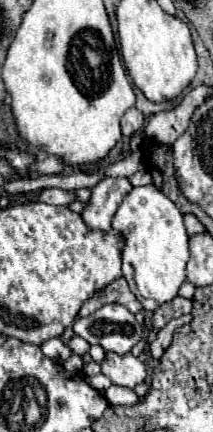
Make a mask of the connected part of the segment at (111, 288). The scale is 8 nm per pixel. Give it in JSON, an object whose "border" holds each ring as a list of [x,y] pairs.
{"border":[[[122,277],[122,279],[116,279],[114,283],[110,283],[106,289],[98,291],[90,301],[86,301],[86,305],[80,309],[80,317],[86,317],[86,315],[98,311],[98,309],[100,309],[102,305],[106,305],[106,303],[120,303],[120,305],[124,305],[126,309],[130,309],[132,313],[142,311],[142,305],[136,301],[136,297],[134,297],[134,293],[130,291],[126,279]]]}

